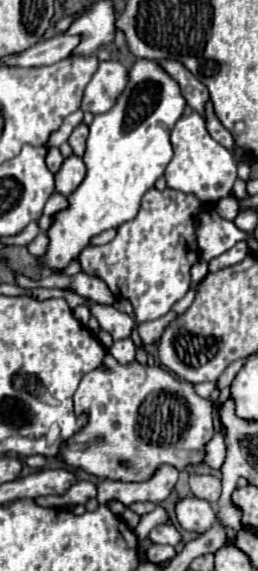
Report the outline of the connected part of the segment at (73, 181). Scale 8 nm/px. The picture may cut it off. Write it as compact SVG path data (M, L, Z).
M72 154L62 162L58 174L54 176L54 190L68 196L84 180L84 176L86 176L86 168L82 158Z

